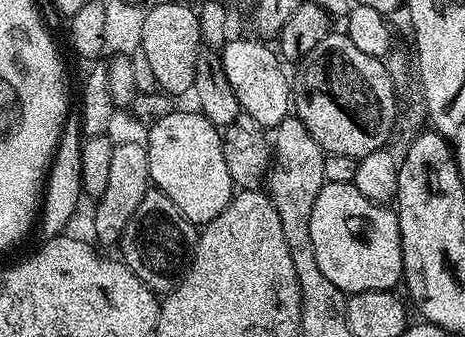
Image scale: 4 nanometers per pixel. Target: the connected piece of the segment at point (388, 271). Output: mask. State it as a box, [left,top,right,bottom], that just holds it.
[310,182,402,296]

